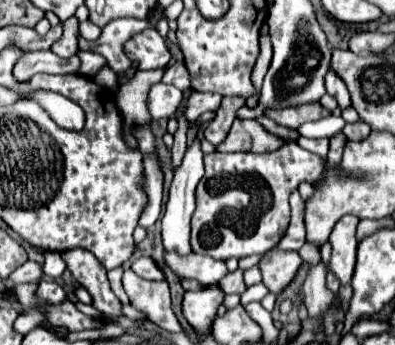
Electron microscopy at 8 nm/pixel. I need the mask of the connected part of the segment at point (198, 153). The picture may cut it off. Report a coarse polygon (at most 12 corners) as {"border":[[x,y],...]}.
{"border":[[200,141],[192,147],[168,193],[162,217],[166,251],[192,253],[194,191],[204,175]]}

